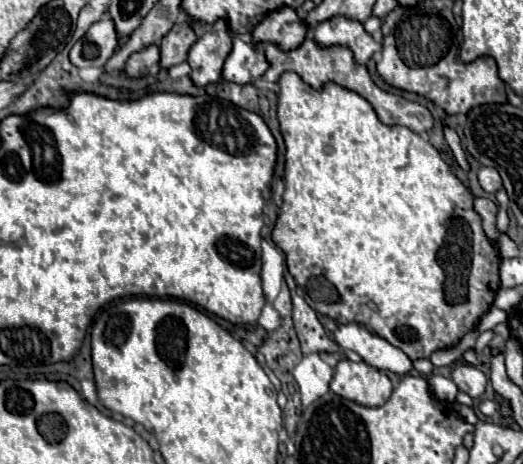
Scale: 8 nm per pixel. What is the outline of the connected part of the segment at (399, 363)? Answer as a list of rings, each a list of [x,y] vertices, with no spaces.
[[[357,323],[339,325],[335,333],[335,341],[349,351],[355,351],[367,365],[379,369],[379,371],[391,371],[397,375],[407,375],[413,369],[411,359],[391,343],[385,343],[385,339],[373,335],[371,331],[365,331]]]

